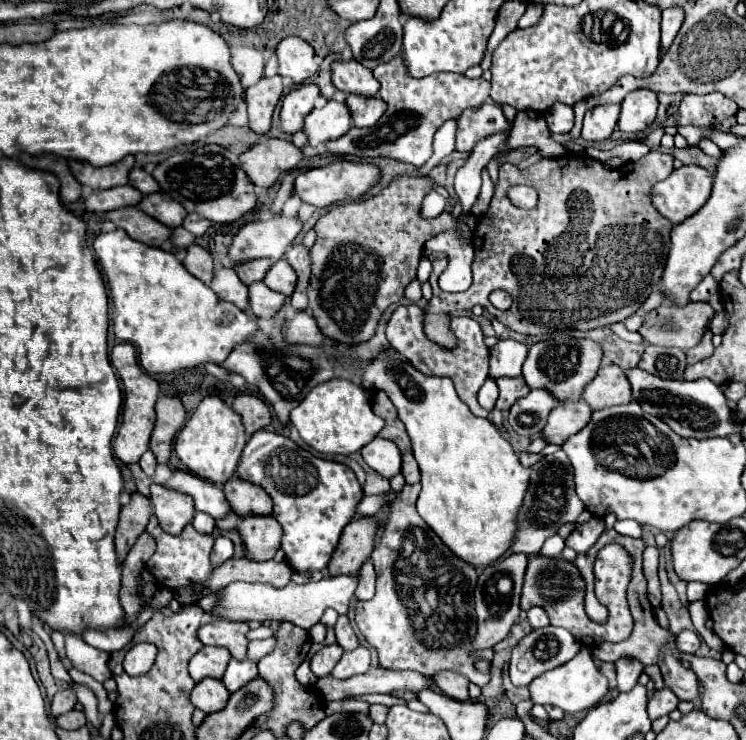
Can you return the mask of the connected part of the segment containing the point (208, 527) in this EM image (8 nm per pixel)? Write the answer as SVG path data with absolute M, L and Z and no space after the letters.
M195 513L195 519L191 523L199 533L211 533L215 529L215 519L207 513Z

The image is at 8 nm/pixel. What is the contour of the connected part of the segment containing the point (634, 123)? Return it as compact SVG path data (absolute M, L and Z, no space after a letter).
M649 89L631 91L621 103L619 129L625 133L641 133L657 115L657 93Z

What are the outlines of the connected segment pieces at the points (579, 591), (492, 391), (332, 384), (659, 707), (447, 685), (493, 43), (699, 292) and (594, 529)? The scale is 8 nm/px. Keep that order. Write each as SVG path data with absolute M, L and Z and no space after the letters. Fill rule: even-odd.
M533 555L527 563L525 571L525 583L523 583L523 593L521 593L521 609L527 611L529 607L541 607L549 615L551 625L561 625L565 627L581 645L595 649L603 641L613 643L613 641L625 641L631 635L633 629L633 617L629 609L617 609L617 625L615 619L607 619L607 623L599 625L591 621L585 613L585 581L581 573L577 571L575 563L567 559L545 559L545 555ZM555 595L555 597L551 597Z
M489 377L489 379L485 381L485 385L481 387L481 391L477 393L477 401L479 401L479 405L481 405L483 409L491 411L491 409L495 407L497 393L499 393L499 391L497 391L497 383L495 383L493 377Z
M347 379L325 381L291 411L291 423L297 427L301 439L319 453L341 453L351 455L361 451L369 441L377 437L383 429L383 419L371 411L371 403L361 385L355 385Z
M667 687L661 689L661 691L655 691L651 697L649 697L649 703L647 703L647 713L649 713L649 719L655 721L657 717L661 715L669 715L673 709L677 709L677 695L673 691L669 691Z
M437 671L431 675L433 683L437 683L437 687L441 689L441 693L445 693L451 699L457 701L465 701L469 699L469 679L461 673L455 671Z
M507 1L507 3L501 7L499 17L497 17L497 25L495 25L495 31L493 31L491 37L489 37L487 55L485 55L485 59L481 61L483 71L489 71L489 67L491 67L491 51L497 47L497 43L499 43L507 33L511 33L511 31L517 27L517 21L519 21L519 17L525 13L525 9L527 9L527 3L523 3L523 1Z
M707 275L707 277L691 291L689 299L691 299L691 301L709 301L709 297L711 297L713 293L717 293L717 289L719 289L717 281L715 281L711 275Z
M591 517L585 523L575 523L575 529L565 539L565 545L575 549L577 553L587 553L589 547L599 539L603 529L605 529L605 523L601 517Z

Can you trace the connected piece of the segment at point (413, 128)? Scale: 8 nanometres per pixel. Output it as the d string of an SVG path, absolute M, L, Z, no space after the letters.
M401 55L389 63L377 65L373 69L373 75L381 85L379 97L389 105L385 115L379 119L377 125L369 129L351 127L343 137L329 141L325 149L331 155L339 155L339 157L353 155L359 159L391 157L391 159L421 167L433 155L431 141L433 141L435 131L447 119L459 117L463 109L483 105L489 99L489 89L491 89L491 83L485 81L483 77L467 79L457 73L433 73L423 79L411 79L403 71Z

